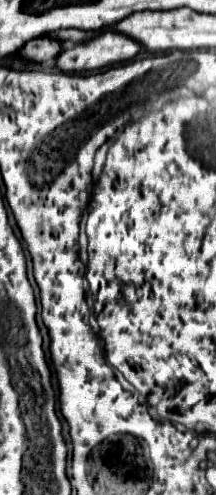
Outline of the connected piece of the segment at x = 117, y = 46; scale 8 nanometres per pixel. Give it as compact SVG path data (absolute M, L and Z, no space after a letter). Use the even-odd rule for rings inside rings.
M100 32L82 44L64 48L56 58L56 66L64 72L98 70L108 64L132 60L140 50L142 46L122 36L122 32Z

